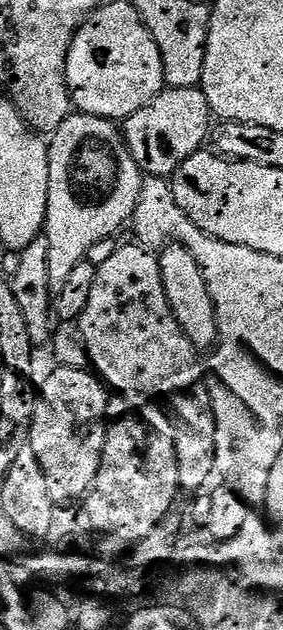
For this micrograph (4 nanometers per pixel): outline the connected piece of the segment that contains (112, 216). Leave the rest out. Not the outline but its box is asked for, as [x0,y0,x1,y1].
[42,113,145,296]

